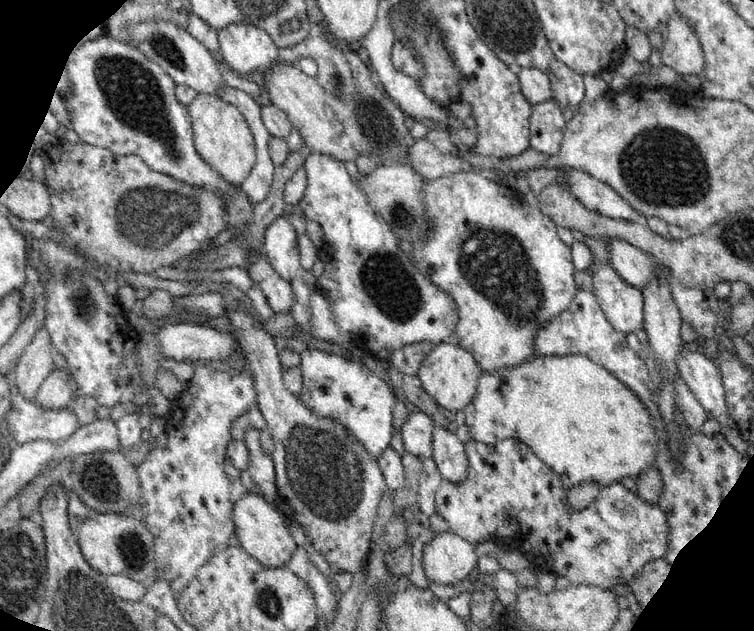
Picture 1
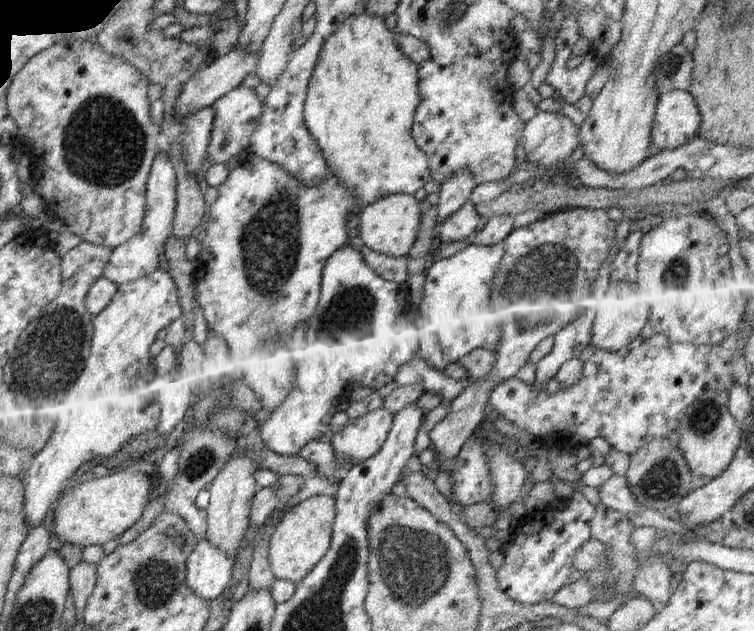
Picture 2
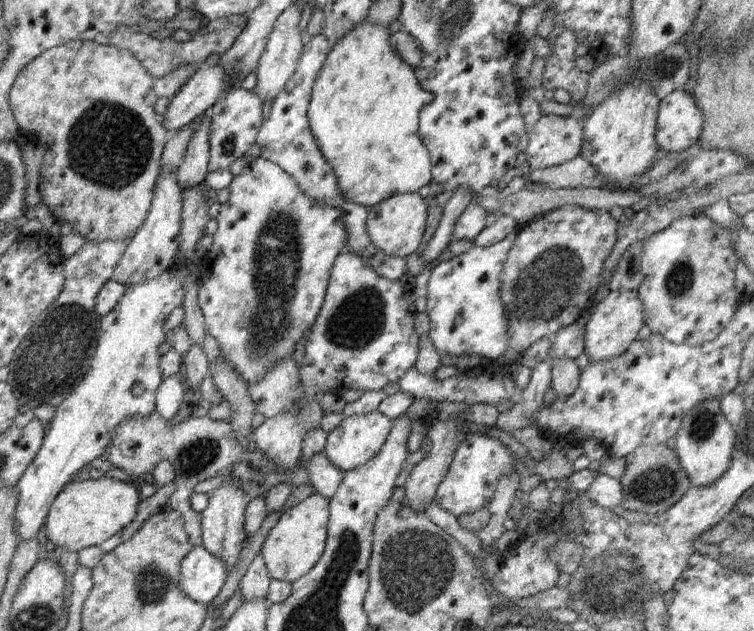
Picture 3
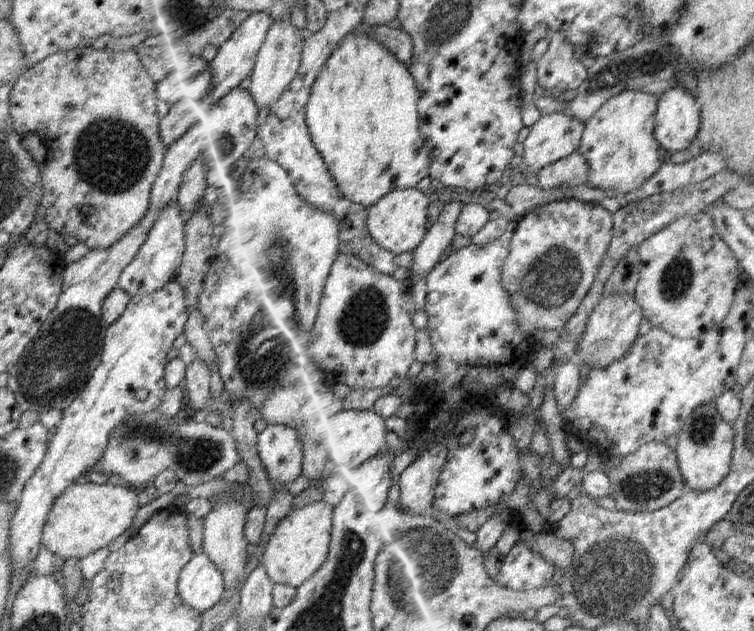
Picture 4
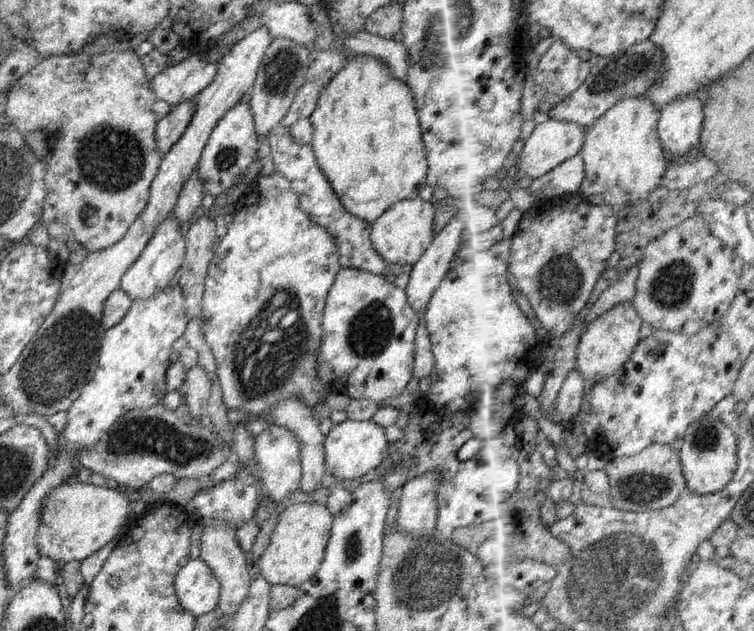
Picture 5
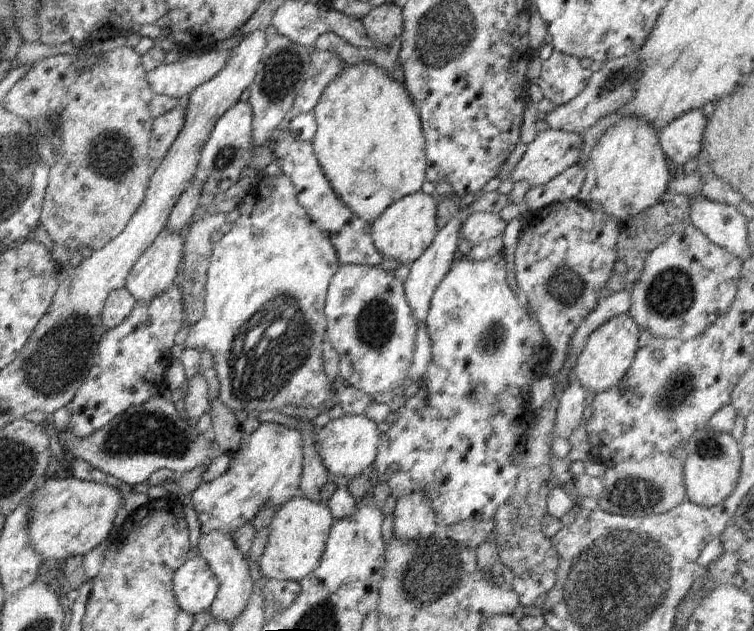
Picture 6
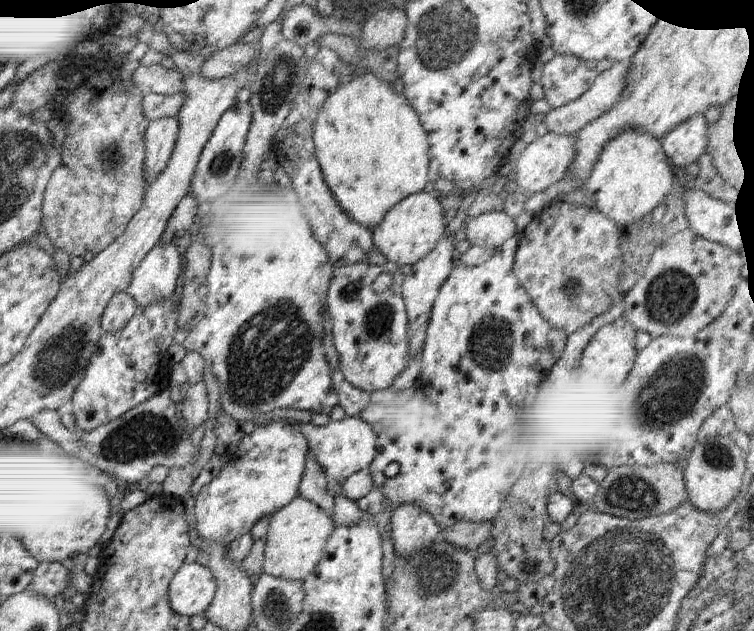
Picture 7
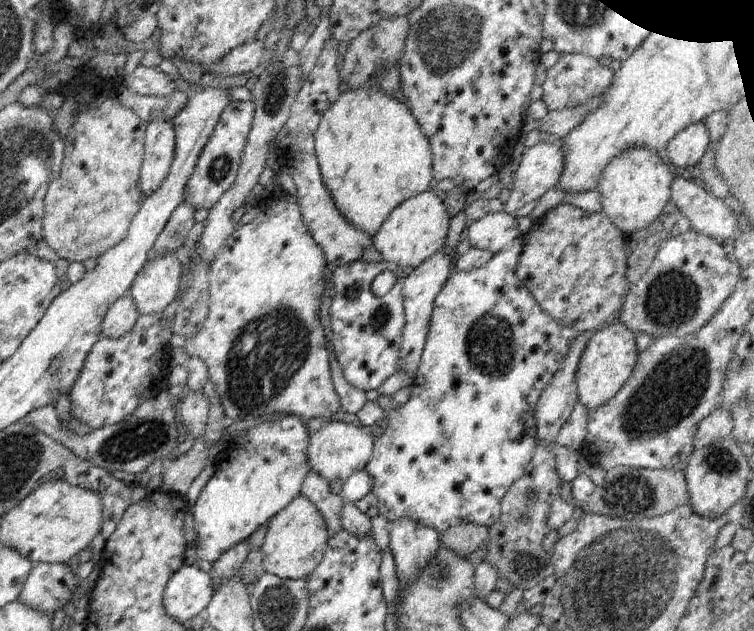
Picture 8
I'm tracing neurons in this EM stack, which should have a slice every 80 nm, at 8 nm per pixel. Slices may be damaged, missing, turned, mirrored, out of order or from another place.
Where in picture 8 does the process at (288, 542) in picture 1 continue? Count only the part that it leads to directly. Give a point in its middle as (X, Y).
(608, 363)

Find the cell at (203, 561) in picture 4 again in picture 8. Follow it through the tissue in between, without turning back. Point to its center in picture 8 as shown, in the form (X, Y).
(187, 596)

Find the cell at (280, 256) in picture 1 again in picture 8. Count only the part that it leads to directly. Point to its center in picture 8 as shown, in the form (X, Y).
(339, 450)

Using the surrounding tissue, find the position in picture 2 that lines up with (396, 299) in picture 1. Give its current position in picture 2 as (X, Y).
(349, 308)

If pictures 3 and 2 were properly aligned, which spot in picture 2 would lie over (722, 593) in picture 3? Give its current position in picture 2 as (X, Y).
(726, 592)

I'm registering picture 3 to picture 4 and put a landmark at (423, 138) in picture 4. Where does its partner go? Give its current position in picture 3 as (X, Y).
(425, 143)

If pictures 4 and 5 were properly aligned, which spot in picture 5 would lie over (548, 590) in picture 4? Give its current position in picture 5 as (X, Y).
(549, 590)

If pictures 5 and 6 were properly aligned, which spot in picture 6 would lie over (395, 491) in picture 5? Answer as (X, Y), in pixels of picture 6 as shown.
(394, 486)

